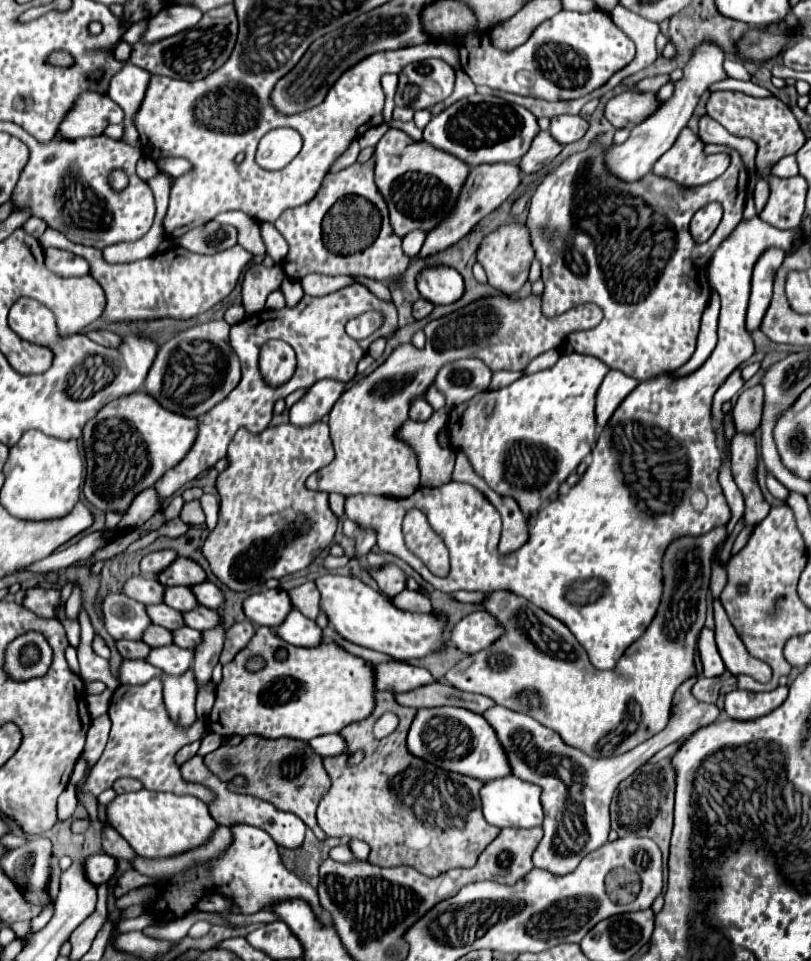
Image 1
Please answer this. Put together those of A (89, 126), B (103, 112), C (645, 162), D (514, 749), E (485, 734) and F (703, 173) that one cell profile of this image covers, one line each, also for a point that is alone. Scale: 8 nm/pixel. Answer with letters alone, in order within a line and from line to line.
A B
C
D
E
F

